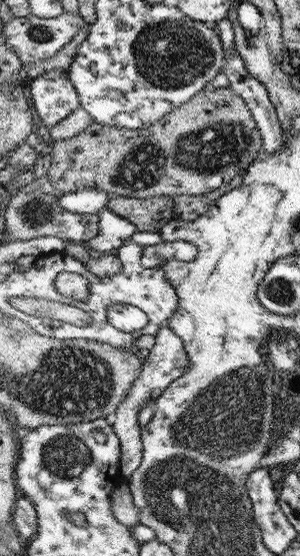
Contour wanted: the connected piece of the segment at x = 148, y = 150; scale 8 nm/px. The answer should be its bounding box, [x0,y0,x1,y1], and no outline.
[46,86,261,198]

